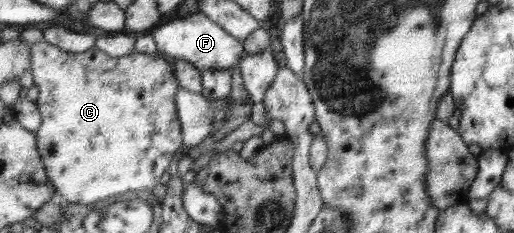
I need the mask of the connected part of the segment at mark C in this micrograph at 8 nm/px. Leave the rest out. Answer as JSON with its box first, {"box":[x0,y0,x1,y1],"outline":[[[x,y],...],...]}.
{"box":[30,40,182,206],"outline":[[[45,40],[30,45],[31,52],[31,75],[35,87],[39,88],[39,96],[36,104],[40,111],[42,122],[38,131],[38,152],[42,155],[43,164],[46,167],[46,175],[49,176],[51,184],[54,185],[56,197],[63,198],[67,202],[85,204],[93,206],[93,203],[105,200],[109,197],[124,194],[127,191],[151,191],[161,184],[161,175],[167,169],[167,165],[173,159],[173,153],[179,149],[181,141],[182,127],[179,127],[177,93],[178,78],[173,77],[171,65],[163,59],[163,52],[153,52],[150,54],[133,53],[123,57],[111,57],[104,51],[93,46],[83,53],[71,53],[63,51],[55,44],[47,43]]]}

